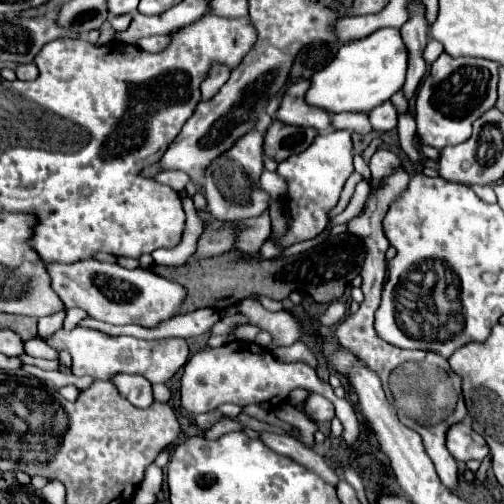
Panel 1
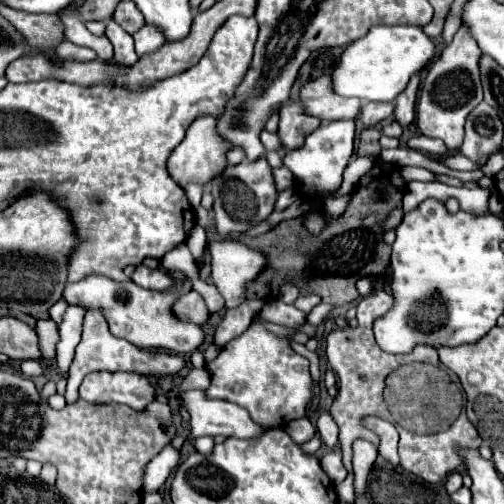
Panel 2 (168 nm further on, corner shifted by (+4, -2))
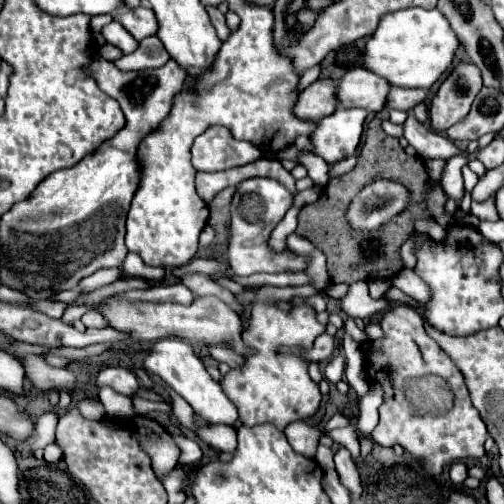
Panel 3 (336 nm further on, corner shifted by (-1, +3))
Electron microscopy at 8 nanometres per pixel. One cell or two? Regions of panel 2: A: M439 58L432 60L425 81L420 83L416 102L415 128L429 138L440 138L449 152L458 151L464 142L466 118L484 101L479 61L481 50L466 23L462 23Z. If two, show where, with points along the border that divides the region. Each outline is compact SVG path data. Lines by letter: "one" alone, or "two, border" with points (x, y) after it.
A: one

